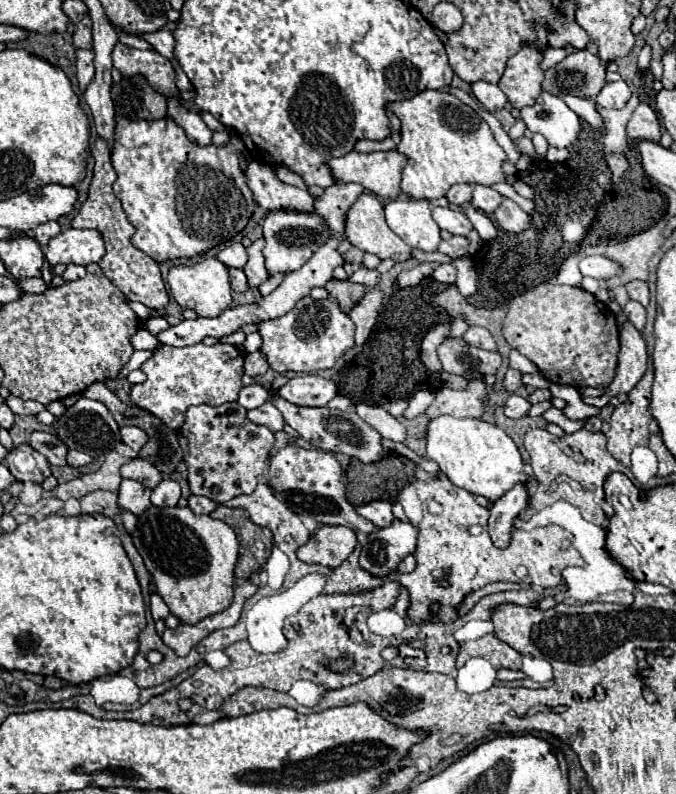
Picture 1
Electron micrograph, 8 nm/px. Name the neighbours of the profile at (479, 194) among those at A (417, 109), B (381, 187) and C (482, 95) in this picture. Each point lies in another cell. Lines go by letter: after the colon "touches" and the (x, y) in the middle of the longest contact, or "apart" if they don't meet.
A: touches (482, 184)
B: apart
C: apart

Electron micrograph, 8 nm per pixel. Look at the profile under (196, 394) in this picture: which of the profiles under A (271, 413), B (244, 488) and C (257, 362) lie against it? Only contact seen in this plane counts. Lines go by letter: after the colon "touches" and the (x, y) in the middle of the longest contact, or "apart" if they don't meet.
A: apart
B: touches (202, 404)
C: touches (243, 363)

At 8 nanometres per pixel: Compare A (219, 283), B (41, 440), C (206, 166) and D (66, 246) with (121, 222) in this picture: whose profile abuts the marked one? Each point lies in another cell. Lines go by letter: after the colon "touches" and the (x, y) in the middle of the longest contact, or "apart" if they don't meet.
A: touches (167, 288)
B: apart
C: touches (124, 212)
D: touches (95, 230)

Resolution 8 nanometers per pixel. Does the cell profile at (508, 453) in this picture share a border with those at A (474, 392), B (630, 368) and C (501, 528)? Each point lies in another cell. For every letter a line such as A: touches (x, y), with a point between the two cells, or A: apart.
A: touches (454, 416)
B: apart
C: touches (509, 490)

